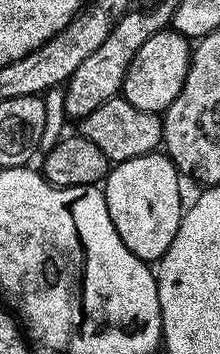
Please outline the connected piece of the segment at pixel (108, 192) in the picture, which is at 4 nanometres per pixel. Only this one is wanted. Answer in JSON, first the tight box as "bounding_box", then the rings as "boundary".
{"bounding_box":[102,150,182,262],"boundary":[[[157,150],[142,154],[138,158],[123,160],[109,171],[102,184],[106,206],[110,210],[110,222],[118,230],[118,238],[138,259],[159,262],[170,250],[174,234],[178,234],[182,204],[180,208],[181,173],[171,156]]]}

